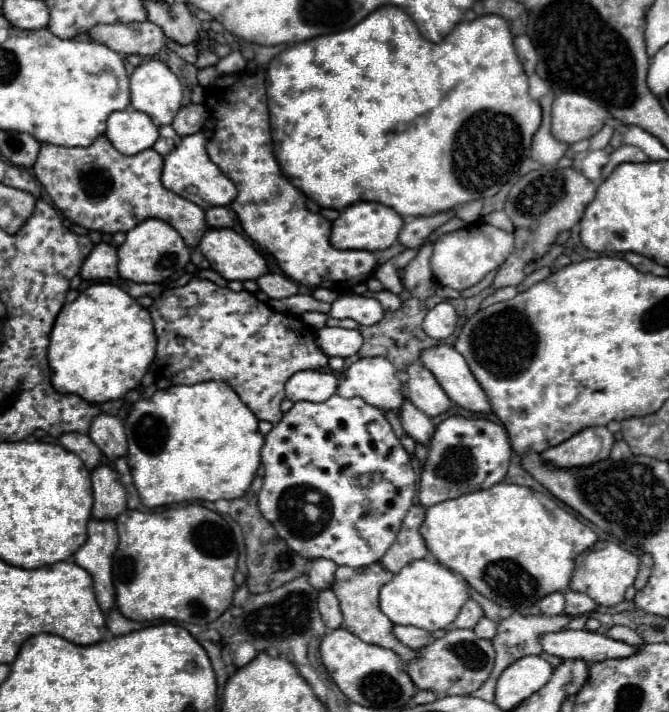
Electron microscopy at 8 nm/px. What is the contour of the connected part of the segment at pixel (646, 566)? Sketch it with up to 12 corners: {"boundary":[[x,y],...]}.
{"boundary":[[640,556],[640,570],[634,582],[636,590],[644,588],[652,572],[652,556]]}

